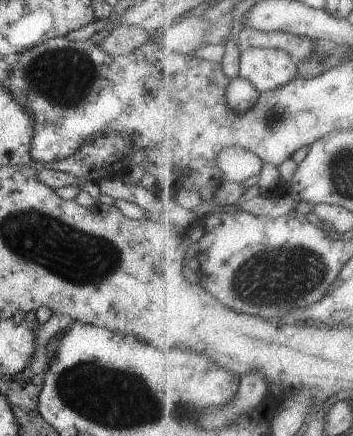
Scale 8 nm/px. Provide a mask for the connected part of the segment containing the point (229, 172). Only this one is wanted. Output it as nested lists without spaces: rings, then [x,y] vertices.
[[[233,146],[223,150],[218,160],[224,171],[224,179],[239,183],[243,183],[253,175],[259,175],[266,162],[254,151],[243,146]]]

